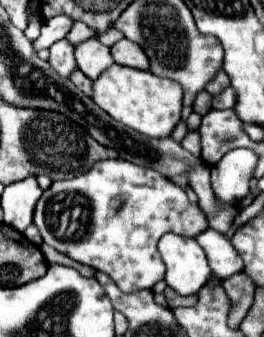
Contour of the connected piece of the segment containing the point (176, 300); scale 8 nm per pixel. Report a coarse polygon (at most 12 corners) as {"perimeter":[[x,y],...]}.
{"perimeter":[[166,288],[170,308],[194,306],[198,296],[180,296],[172,288]]}

